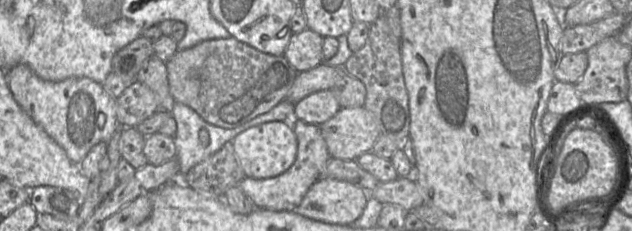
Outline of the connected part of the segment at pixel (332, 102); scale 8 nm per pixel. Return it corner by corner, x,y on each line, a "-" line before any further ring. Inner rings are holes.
331,89
307,95
294,105
293,119
321,125
332,118
340,105

